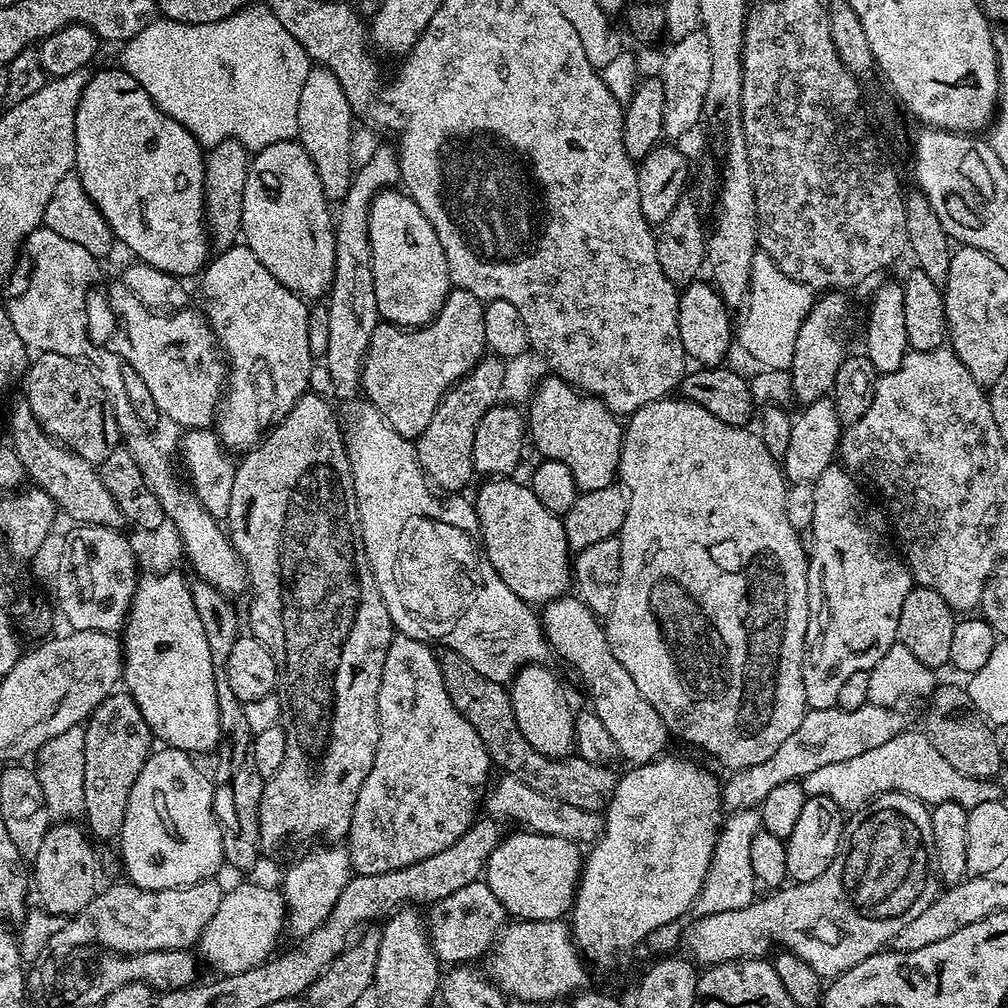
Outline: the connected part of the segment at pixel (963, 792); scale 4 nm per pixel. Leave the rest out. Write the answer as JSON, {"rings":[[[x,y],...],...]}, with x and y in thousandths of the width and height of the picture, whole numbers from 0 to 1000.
{"rings":[[[898,724],[883,732],[870,743],[859,745],[857,752],[857,793],[863,795],[877,786],[897,786],[914,794],[916,798],[928,800],[945,794],[956,802],[971,802],[981,796],[988,796],[992,790],[992,782],[984,774],[967,774],[956,771],[946,764],[924,739],[921,728]]]}

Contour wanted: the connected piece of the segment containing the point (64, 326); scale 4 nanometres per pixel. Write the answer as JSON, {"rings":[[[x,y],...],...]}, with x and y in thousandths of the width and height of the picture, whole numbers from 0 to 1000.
{"rings":[[[43,224],[35,226],[26,239],[26,250],[36,254],[32,262],[32,275],[21,294],[6,302],[10,319],[18,327],[18,335],[33,350],[53,349],[65,351],[74,357],[83,357],[91,349],[91,337],[87,334],[87,285],[95,274],[96,255],[54,232],[54,228]]]}

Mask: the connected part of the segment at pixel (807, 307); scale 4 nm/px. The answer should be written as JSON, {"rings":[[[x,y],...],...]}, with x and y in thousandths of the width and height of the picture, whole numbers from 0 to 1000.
{"rings":[[[750,249],[744,268],[742,297],[736,306],[738,314],[732,317],[732,341],[738,344],[738,349],[744,356],[754,360],[755,366],[785,366],[788,339],[792,339],[792,327],[796,327],[796,319],[800,312],[804,312],[807,297],[807,287],[776,272],[764,252]]]}

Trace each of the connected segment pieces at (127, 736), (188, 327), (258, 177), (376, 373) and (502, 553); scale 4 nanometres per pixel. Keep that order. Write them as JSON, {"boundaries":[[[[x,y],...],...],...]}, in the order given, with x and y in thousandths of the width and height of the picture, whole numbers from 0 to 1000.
{"boundaries":[[[[126,686],[112,687],[91,706],[85,718],[85,768],[81,810],[82,813],[87,813],[86,822],[96,834],[114,834],[118,830],[125,812],[125,800],[129,796],[129,784],[133,784],[133,776],[137,776],[137,768],[141,768],[141,760],[147,755],[152,742],[153,723],[145,716],[145,712],[141,712],[141,704]]],[[[116,284],[111,290],[111,295],[108,296],[107,302],[111,305],[111,310],[115,313],[115,317],[119,320],[119,329],[123,332],[123,342],[120,343],[119,349],[124,353],[126,364],[137,367],[138,373],[141,375],[141,379],[145,379],[146,385],[149,386],[149,392],[153,394],[153,403],[156,410],[168,413],[175,421],[180,421],[180,426],[186,427],[188,425],[210,425],[213,415],[214,406],[218,404],[219,396],[224,388],[224,357],[220,352],[219,346],[216,344],[216,338],[213,329],[210,328],[210,322],[206,320],[205,316],[197,309],[187,310],[188,308],[180,308],[170,312],[160,312],[151,309],[146,306],[143,301],[136,296],[135,293],[130,290],[128,286],[122,284]]],[[[294,139],[272,141],[257,148],[249,156],[244,177],[244,188],[240,192],[241,241],[252,251],[289,290],[306,300],[322,293],[328,287],[333,271],[333,227],[327,201],[320,192],[315,169],[301,145]]],[[[449,285],[433,316],[420,325],[399,325],[395,321],[378,319],[373,322],[371,331],[367,331],[367,343],[361,352],[359,381],[368,404],[374,405],[395,427],[395,431],[412,435],[427,423],[431,407],[437,402],[437,396],[443,391],[453,377],[457,377],[464,368],[481,352],[482,326],[479,322],[481,299],[475,298],[468,290],[460,286]]],[[[484,474],[479,477],[480,481],[476,484],[476,489],[470,492],[472,501],[472,512],[476,515],[476,532],[478,533],[478,543],[480,549],[486,554],[486,558],[490,562],[490,565],[498,573],[498,577],[505,579],[510,585],[510,589],[520,592],[525,597],[543,597],[552,594],[557,590],[560,579],[560,551],[565,548],[563,543],[563,535],[560,529],[560,517],[555,511],[546,506],[542,506],[542,502],[538,502],[538,498],[534,498],[534,494],[530,494],[527,483],[523,479],[515,480],[512,474]]]]}

